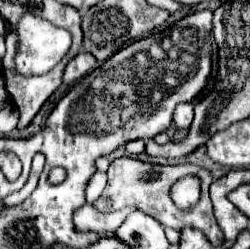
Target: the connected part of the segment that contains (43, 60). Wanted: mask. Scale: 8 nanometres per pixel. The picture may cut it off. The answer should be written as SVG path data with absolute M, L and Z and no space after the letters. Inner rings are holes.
M22 17L18 25L20 49L16 55L16 69L22 75L42 75L50 71L68 53L72 35L66 29L38 21L38 17Z

